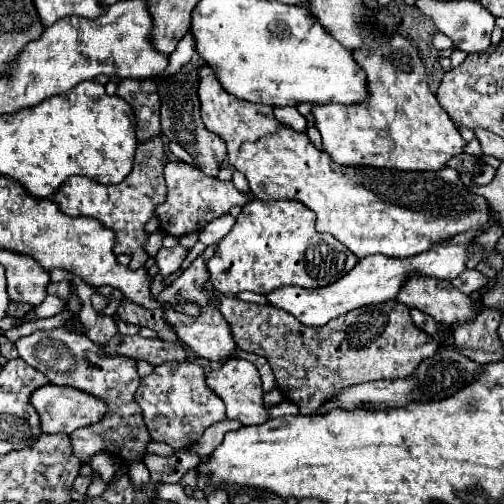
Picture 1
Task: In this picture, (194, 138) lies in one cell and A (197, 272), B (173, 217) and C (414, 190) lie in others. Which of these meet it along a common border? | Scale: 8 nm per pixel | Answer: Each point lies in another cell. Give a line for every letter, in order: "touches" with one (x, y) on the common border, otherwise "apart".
A: apart
B: touches (206, 174)
C: touches (202, 118)

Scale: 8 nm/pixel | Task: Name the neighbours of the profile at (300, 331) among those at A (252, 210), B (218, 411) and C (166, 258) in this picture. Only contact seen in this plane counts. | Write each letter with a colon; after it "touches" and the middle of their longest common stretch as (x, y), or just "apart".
A: touches (227, 296)
B: apart
C: apart

